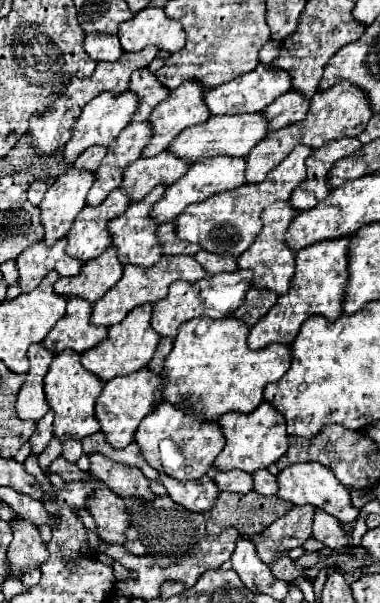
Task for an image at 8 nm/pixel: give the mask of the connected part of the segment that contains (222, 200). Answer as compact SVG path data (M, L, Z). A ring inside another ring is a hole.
M298 146L298 148L294 148L294 152L290 152L286 156L286 160L282 160L276 168L272 168L272 172L268 172L264 182L244 184L242 188L230 190L230 192L220 192L220 194L210 196L204 202L190 204L174 222L178 238L186 240L186 242L196 242L206 252L238 258L244 250L248 250L248 246L254 242L254 238L258 236L258 232L262 228L260 212L278 200L288 200L290 192L298 184L302 184L302 180L306 180L304 160L312 152L314 150L310 150L306 146Z

